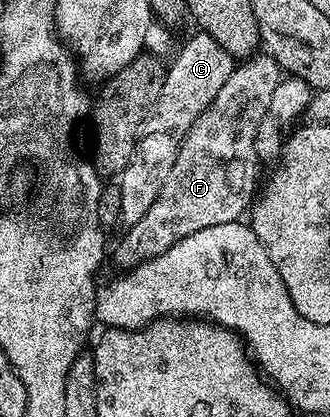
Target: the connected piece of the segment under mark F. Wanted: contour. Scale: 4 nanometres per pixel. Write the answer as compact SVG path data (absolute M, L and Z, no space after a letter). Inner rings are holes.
M255 53L235 66L228 81L224 81L216 97L212 97L208 109L192 121L180 145L180 153L176 153L176 165L172 165L164 189L160 189L160 197L156 197L148 213L125 232L127 235L118 247L118 263L122 269L156 257L176 241L200 233L200 229L237 223L247 214L256 195L254 185L260 168L255 158L254 138L268 113L272 93L283 77L277 61L265 53Z

